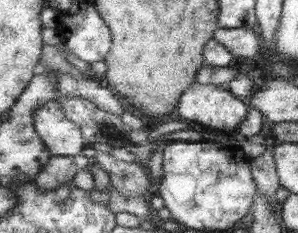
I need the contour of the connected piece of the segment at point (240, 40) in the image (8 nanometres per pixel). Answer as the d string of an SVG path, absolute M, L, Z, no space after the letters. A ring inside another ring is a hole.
M219 27L214 39L225 45L236 57L250 58L261 53L261 39L257 29Z

